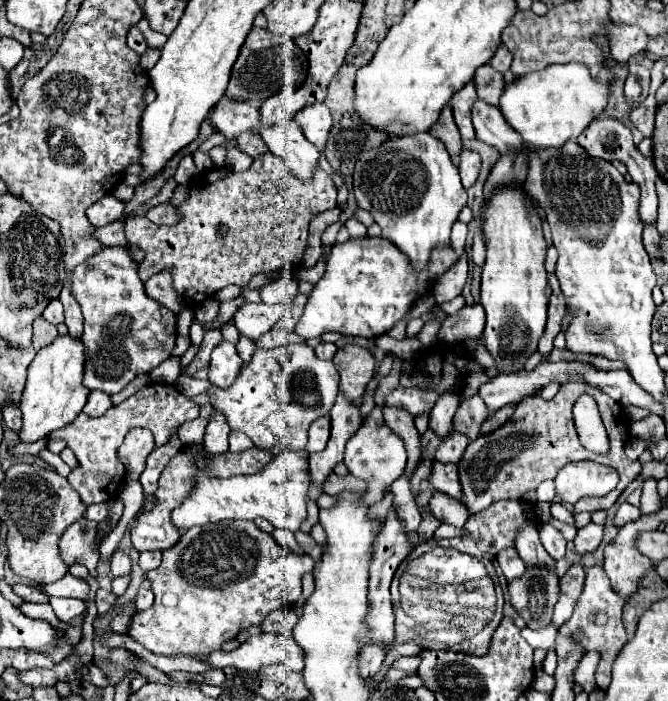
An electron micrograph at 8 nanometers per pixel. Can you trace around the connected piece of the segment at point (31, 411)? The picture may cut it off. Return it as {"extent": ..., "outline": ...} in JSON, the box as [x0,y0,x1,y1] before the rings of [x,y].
{"extent":[17,336,89,442],"outline":[[[57,336],[51,346],[37,352],[29,364],[27,384],[19,402],[23,412],[23,426],[17,432],[19,442],[37,442],[47,438],[53,430],[69,426],[87,402],[89,390],[81,384],[83,380],[83,342],[71,342],[67,336]]]}

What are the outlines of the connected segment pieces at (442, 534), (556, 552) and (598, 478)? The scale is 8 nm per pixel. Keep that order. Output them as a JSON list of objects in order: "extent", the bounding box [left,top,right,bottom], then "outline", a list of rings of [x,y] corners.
[{"extent":[434,524,465,538],"outline":[[[441,524],[441,526],[435,530],[434,538],[455,538],[455,536],[463,536],[463,534],[465,534],[463,528],[453,528],[453,526],[449,526],[449,524]]]},{"extent":[539,524,567,560],"outline":[[[541,524],[539,526],[539,538],[541,538],[541,544],[551,558],[559,560],[565,556],[565,544],[567,542],[557,528],[553,528],[551,524]]]},{"extent":[555,462,619,504],"outline":[[[571,462],[555,478],[563,504],[575,504],[585,496],[605,496],[619,484],[617,470],[595,462]]]}]

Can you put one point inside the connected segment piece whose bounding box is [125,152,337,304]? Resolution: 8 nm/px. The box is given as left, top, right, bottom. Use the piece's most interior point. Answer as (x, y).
(232, 226)

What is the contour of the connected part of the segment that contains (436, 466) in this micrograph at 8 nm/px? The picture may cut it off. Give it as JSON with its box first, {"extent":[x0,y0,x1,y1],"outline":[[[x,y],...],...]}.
{"extent":[429,462,461,500],"outline":[[[433,462],[431,466],[431,476],[429,482],[435,490],[453,496],[457,500],[461,500],[461,492],[459,492],[459,474],[457,474],[457,466],[455,464],[443,464],[443,462]]]}

